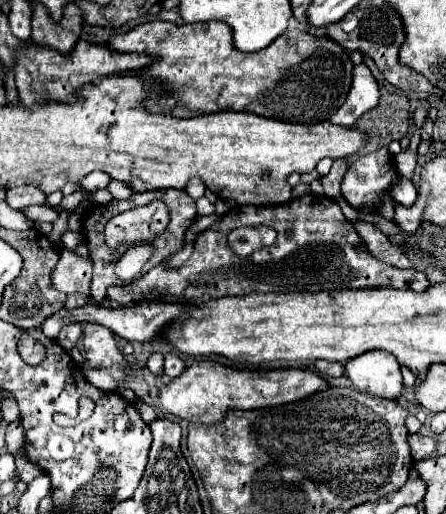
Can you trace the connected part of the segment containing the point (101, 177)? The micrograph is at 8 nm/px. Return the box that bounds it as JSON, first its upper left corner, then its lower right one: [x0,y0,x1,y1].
[80,172,110,192]

